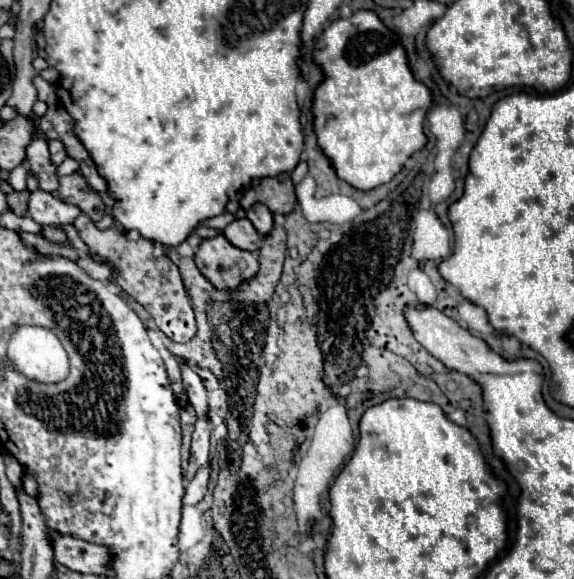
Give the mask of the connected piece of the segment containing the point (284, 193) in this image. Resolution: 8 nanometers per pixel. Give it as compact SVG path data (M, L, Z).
M282 173L278 177L266 177L258 187L248 189L240 199L240 205L242 209L250 209L254 203L268 205L272 213L292 213L296 207L296 193L290 175Z

